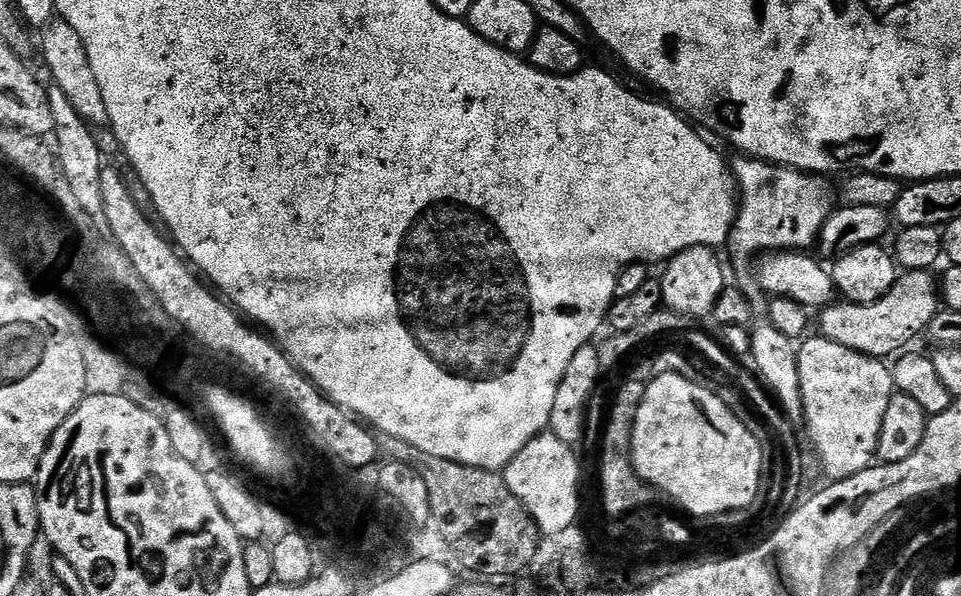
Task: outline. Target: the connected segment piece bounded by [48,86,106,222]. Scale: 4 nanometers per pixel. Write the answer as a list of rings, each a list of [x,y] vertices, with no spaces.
[[[55,86],[48,88],[50,111],[54,114],[56,130],[54,133],[54,151],[61,170],[66,174],[67,181],[74,186],[75,197],[79,199],[82,208],[96,221],[103,221],[104,207],[102,206],[102,170],[106,167],[100,159],[96,132],[80,117],[78,110],[70,106],[70,98],[62,94],[62,90]]]

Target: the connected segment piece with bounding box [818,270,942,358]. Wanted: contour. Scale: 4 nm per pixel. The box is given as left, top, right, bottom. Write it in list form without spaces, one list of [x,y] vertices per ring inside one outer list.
[[[905,271],[897,279],[896,285],[889,290],[878,302],[873,304],[850,304],[847,302],[833,302],[819,313],[819,335],[824,336],[830,342],[838,342],[838,346],[846,346],[855,352],[861,352],[867,356],[877,358],[895,357],[903,353],[909,347],[911,340],[918,336],[923,337],[928,331],[930,322],[942,308],[942,296],[938,291],[938,280],[932,277],[931,271],[909,272]]]

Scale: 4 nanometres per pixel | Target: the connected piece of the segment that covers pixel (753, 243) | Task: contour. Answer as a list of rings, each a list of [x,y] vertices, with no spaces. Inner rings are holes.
[[[740,158],[736,165],[731,165],[730,171],[738,189],[736,221],[732,223],[730,237],[732,260],[738,271],[746,271],[748,259],[759,257],[765,250],[808,250],[819,241],[822,226],[838,200],[837,193],[836,196],[832,193],[828,181],[831,179],[755,158]]]

